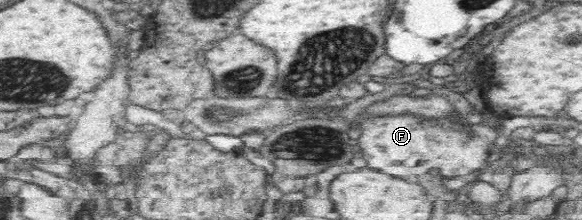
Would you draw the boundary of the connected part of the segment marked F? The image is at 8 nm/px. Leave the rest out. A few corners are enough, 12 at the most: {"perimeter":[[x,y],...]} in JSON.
{"perimeter":[[365,118],[355,146],[390,176],[477,175],[497,132]]}

